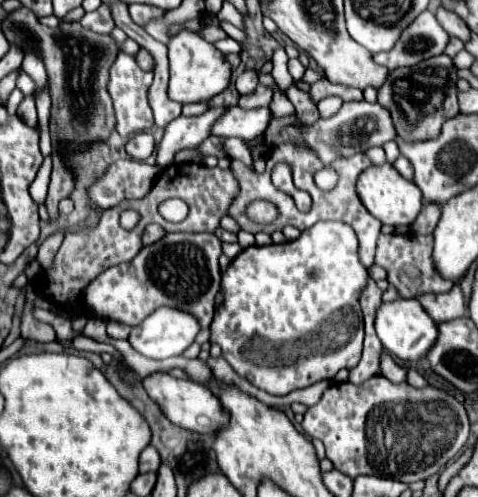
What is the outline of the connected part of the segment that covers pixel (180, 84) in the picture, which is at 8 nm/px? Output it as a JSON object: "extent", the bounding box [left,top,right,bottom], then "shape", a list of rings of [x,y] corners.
{"extent":[169,31,231,105],"shape":[[[179,31],[169,43],[169,99],[181,105],[185,103],[207,103],[211,97],[221,93],[231,77],[229,63],[223,61],[223,53],[219,53],[211,43],[203,41],[199,35],[189,31]]]}

